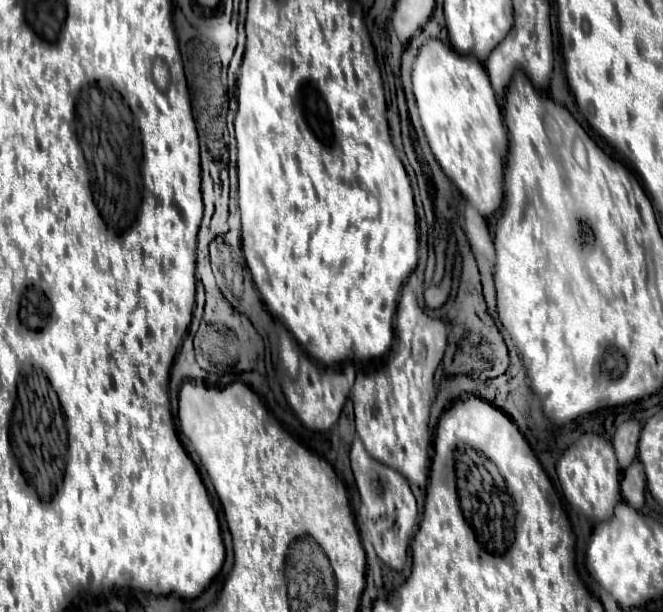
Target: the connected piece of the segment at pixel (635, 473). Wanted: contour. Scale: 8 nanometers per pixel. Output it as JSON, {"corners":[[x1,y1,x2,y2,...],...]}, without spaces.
{"corners":[[636,458,622,474,622,498,640,510,644,504,644,488,646,488,644,466]]}

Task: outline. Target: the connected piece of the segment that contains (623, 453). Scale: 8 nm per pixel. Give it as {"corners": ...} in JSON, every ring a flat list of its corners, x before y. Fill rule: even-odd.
{"corners":[[626,420,616,428,616,432,612,436,612,444,614,444,616,456,618,456,620,468,626,468,636,458,640,428,642,428,642,424,638,420]]}

